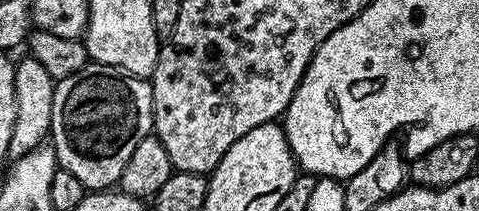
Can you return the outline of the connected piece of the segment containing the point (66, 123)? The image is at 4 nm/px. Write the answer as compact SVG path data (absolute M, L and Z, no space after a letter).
M87 63L83 69L76 71L76 75L68 75L54 86L48 137L52 142L54 154L58 156L59 166L72 171L72 175L80 179L87 191L106 191L117 186L121 182L128 158L132 151L136 151L136 143L151 136L153 128L152 84L147 78L126 73L115 65Z

